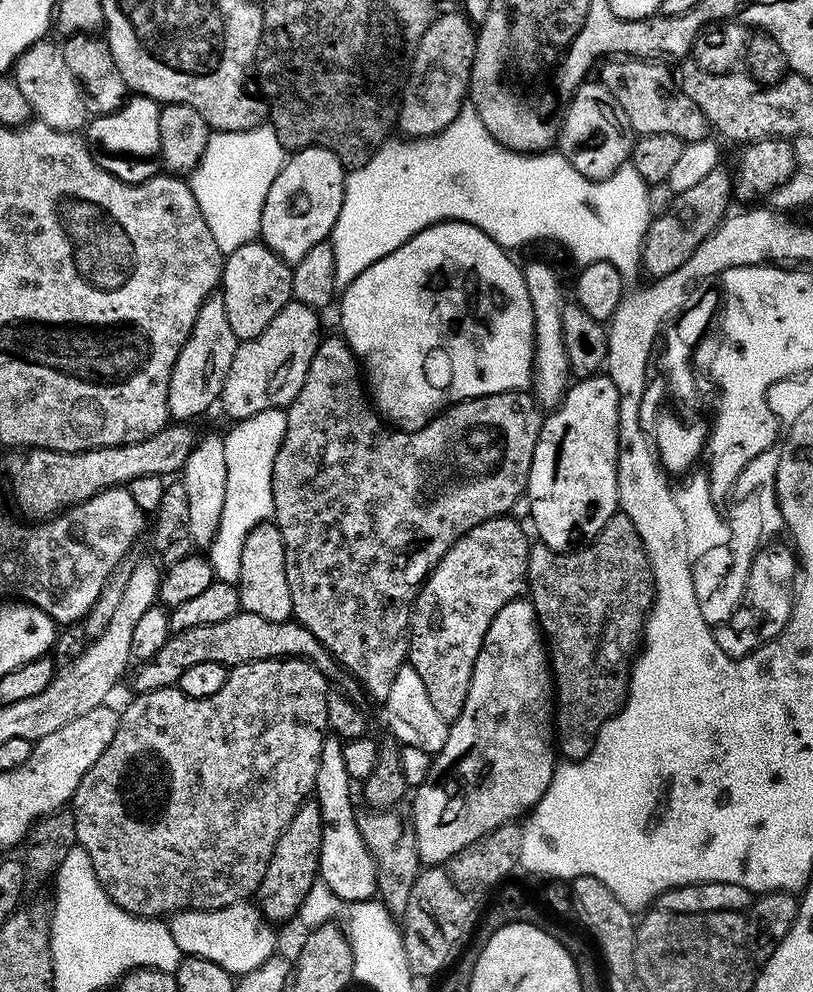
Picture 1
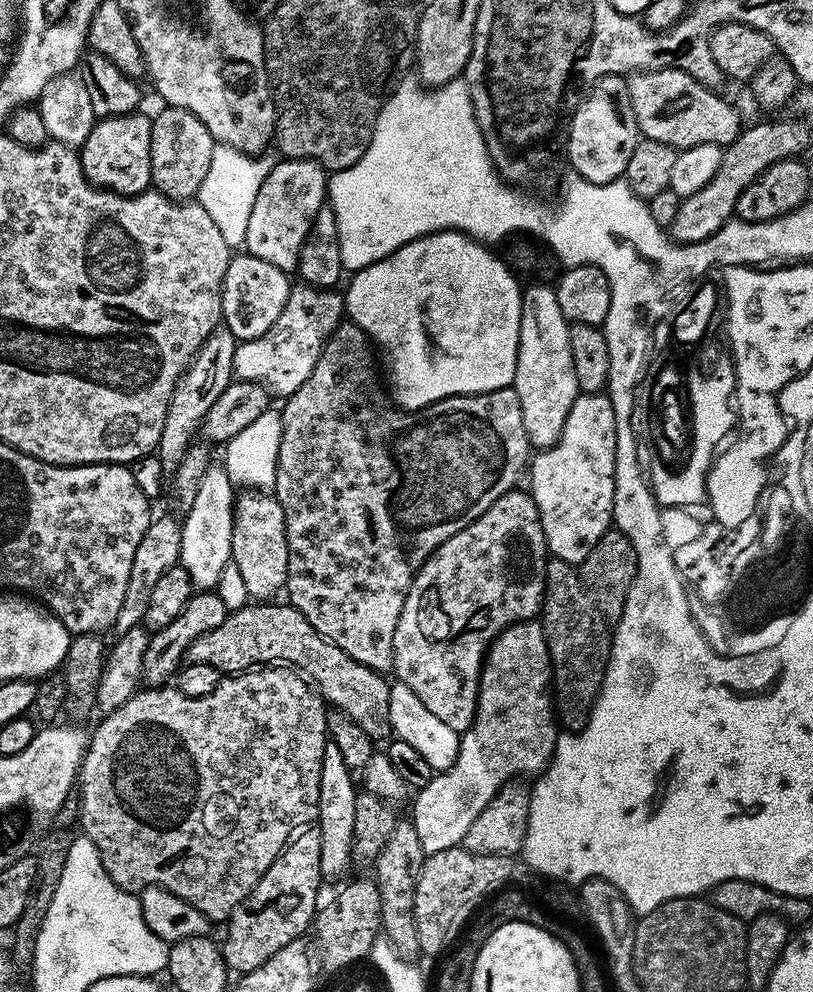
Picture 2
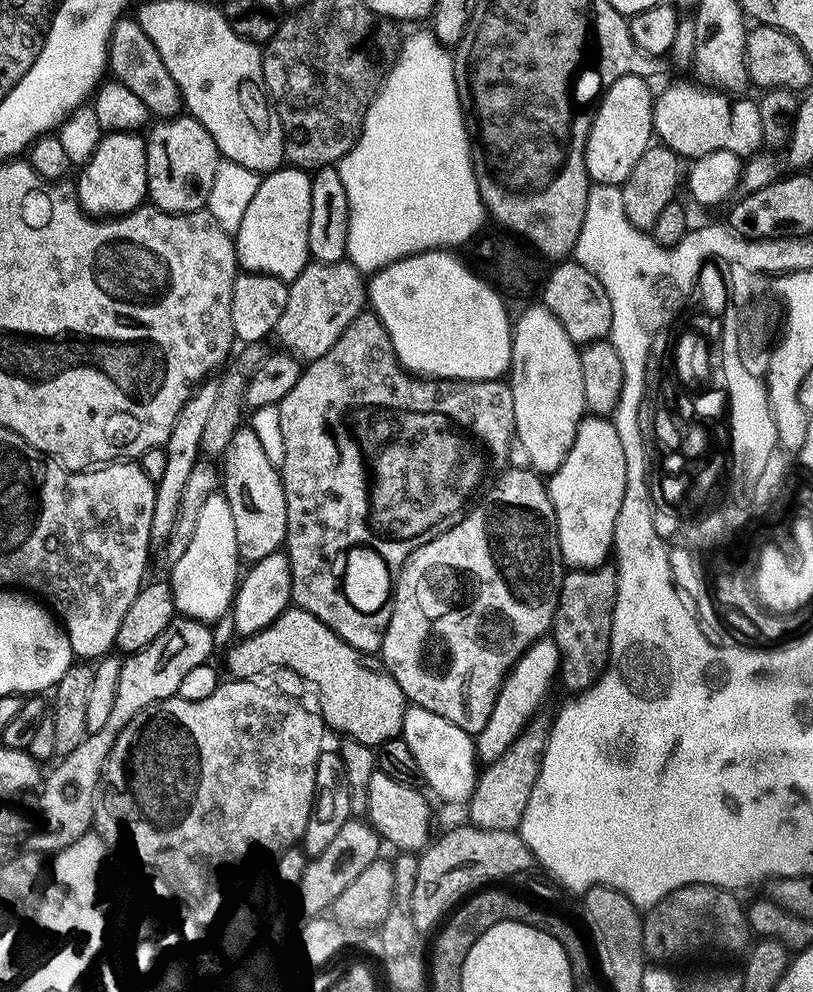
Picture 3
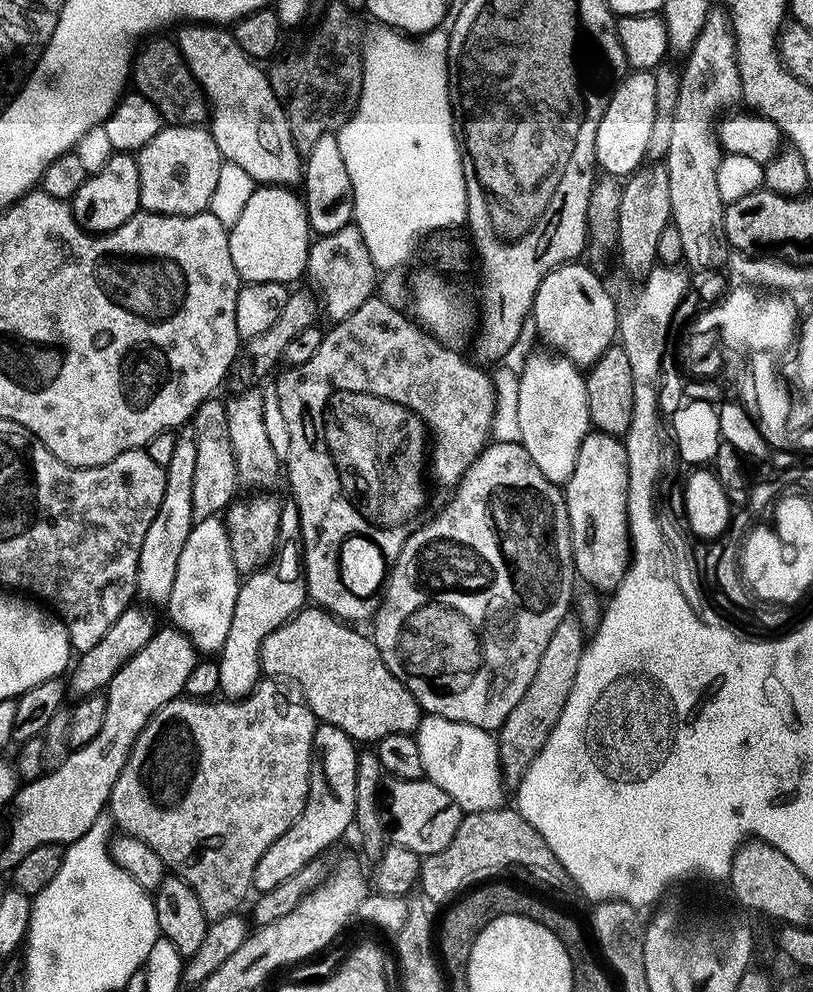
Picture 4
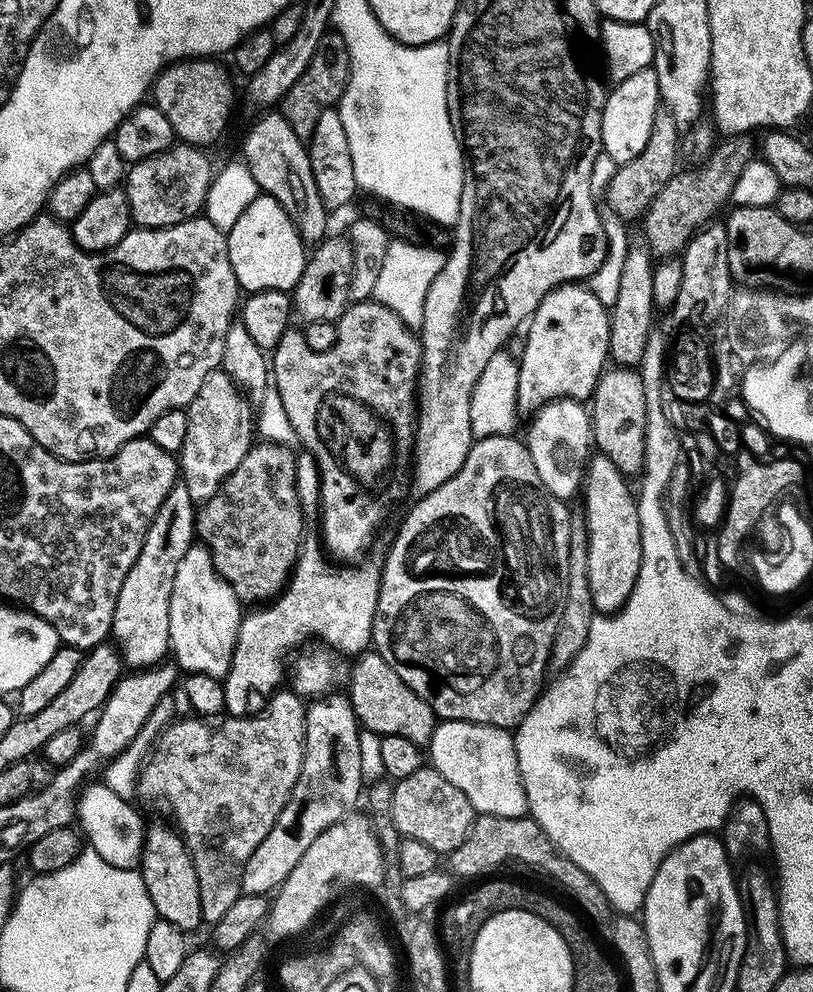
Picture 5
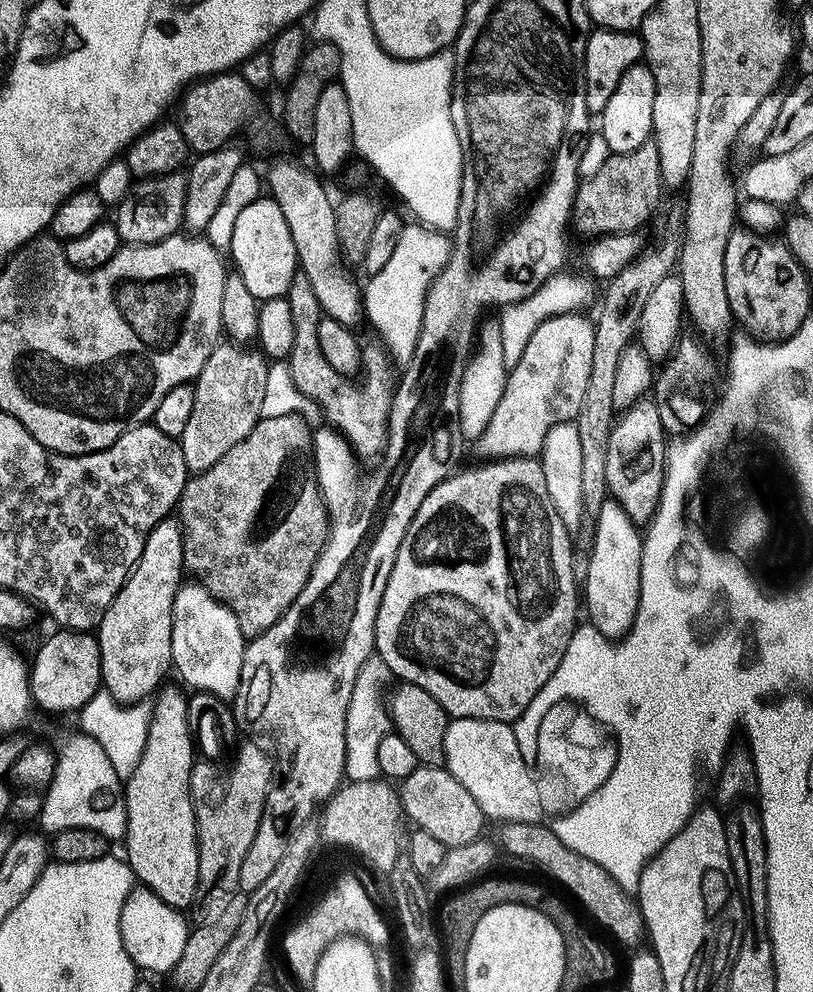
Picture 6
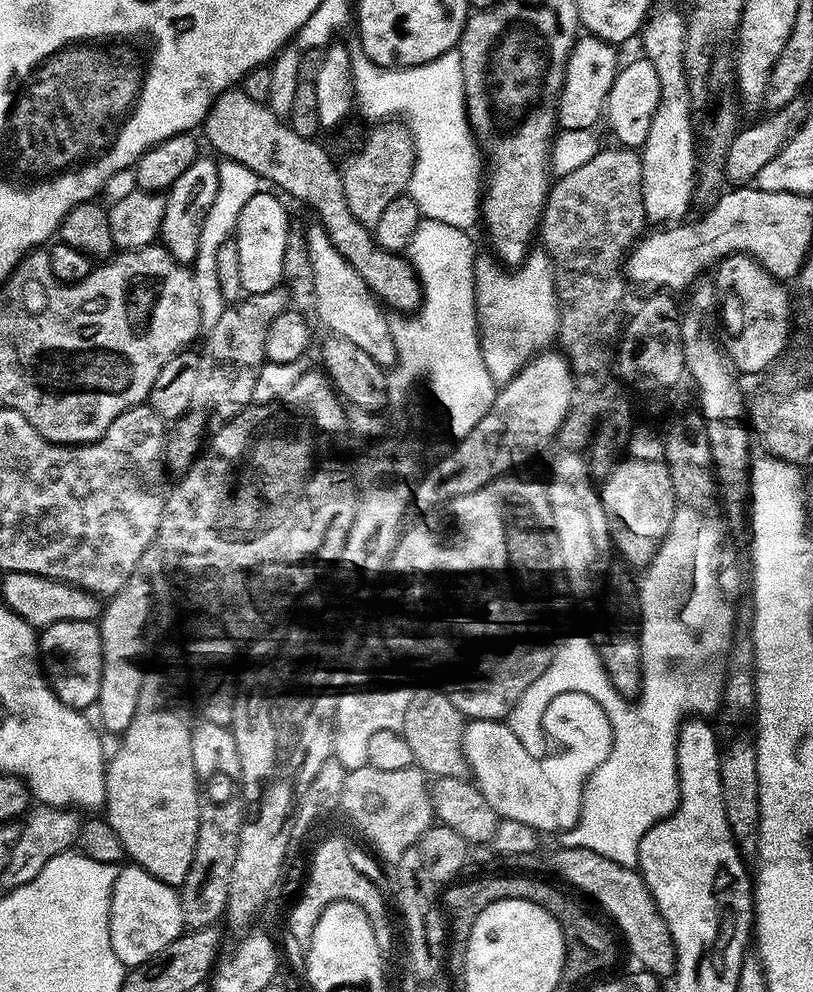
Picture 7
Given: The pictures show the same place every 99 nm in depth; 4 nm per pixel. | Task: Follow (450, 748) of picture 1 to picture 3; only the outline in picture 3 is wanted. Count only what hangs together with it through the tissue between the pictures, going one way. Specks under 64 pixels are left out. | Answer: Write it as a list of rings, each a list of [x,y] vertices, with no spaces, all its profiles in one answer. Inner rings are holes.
[[[541,638],[533,642],[518,658],[500,688],[498,698],[494,702],[494,710],[490,710],[490,718],[486,726],[475,737],[474,743],[479,759],[484,762],[497,760],[524,733],[524,729],[536,719],[548,691],[552,688],[552,680],[557,679],[560,670],[558,646],[550,638]]]

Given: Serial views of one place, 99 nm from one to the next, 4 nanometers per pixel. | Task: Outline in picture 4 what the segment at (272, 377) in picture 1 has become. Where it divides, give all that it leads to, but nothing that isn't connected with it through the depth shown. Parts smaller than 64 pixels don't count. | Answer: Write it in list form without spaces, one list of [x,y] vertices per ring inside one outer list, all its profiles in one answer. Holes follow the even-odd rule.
[[[356,225],[343,227],[332,235],[317,237],[309,245],[306,280],[313,284],[311,287],[322,301],[323,315],[328,315],[332,322],[354,314],[367,299],[374,296],[378,288],[378,269]]]

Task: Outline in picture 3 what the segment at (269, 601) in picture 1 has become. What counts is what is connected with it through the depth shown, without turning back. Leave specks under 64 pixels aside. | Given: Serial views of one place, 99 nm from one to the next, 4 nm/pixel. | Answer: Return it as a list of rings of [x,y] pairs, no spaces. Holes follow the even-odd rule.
[[[241,426],[230,438],[230,446],[222,457],[222,491],[230,502],[230,514],[234,514],[234,534],[240,547],[240,559],[255,562],[285,547],[286,494],[280,481],[280,469],[270,462],[258,434],[251,426]]]

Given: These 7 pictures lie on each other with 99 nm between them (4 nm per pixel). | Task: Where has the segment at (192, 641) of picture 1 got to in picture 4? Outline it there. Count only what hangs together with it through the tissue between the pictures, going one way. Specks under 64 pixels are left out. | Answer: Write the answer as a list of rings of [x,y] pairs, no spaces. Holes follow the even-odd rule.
[[[305,606],[265,637],[260,650],[260,671],[268,678],[281,676],[284,680],[293,680],[304,691],[303,703],[316,715],[317,721],[338,727],[353,742],[375,742],[386,738],[386,734],[415,733],[422,719],[420,703],[401,680],[390,674],[376,643],[352,628],[355,627],[351,623],[336,619],[323,608]]]

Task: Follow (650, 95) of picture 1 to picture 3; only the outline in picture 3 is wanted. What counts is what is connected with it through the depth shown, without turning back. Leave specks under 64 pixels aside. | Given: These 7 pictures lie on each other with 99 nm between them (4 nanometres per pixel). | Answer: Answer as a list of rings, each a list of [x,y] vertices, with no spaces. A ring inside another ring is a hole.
[[[696,82],[691,83],[672,84],[655,97],[652,127],[659,143],[689,161],[699,160],[700,157],[714,154],[718,150],[726,150],[741,158],[754,156],[761,151],[764,135],[762,118],[758,114],[755,99],[736,100],[740,98],[720,90],[709,90]]]

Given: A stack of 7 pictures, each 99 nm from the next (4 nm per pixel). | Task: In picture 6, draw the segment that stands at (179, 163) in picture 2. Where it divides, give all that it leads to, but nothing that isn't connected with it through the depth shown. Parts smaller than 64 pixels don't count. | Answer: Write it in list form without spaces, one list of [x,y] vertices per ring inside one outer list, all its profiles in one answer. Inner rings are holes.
[[[177,170],[168,172],[165,176],[149,176],[140,178],[132,185],[132,189],[126,194],[126,198],[122,198],[120,204],[115,205],[114,223],[121,241],[125,245],[133,244],[153,244],[154,242],[162,242],[166,238],[177,235],[181,231],[184,223],[184,211],[187,204],[187,186],[188,178],[183,171]]]

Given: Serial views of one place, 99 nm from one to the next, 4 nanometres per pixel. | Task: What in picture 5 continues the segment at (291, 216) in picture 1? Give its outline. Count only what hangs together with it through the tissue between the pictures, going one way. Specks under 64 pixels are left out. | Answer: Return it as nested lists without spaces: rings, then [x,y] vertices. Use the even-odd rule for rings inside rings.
[[[263,194],[256,196],[254,202],[242,210],[242,218],[238,218],[238,222],[227,229],[226,235],[230,266],[234,266],[236,281],[245,293],[262,290],[291,293],[298,278],[302,278],[306,241],[300,237],[294,222],[290,222],[290,214],[286,214],[286,210],[274,197]]]

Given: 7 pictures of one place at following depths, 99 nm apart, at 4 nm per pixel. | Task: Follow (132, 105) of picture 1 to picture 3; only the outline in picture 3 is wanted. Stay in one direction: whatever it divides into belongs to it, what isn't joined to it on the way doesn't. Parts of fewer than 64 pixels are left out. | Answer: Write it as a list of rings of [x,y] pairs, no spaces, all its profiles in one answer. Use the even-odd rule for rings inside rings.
[[[110,132],[101,135],[94,154],[79,169],[80,177],[74,180],[76,197],[82,210],[97,218],[124,216],[148,200],[148,179],[146,178],[146,140],[140,132]]]

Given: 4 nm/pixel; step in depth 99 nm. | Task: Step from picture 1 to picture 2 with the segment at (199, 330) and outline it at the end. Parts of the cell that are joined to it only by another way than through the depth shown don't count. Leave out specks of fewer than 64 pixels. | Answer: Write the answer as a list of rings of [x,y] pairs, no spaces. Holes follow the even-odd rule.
[[[216,327],[192,359],[190,366],[180,375],[170,398],[170,406],[166,410],[166,422],[162,426],[162,438],[158,445],[158,455],[165,473],[171,474],[178,470],[180,460],[186,458],[189,448],[197,439],[200,424],[206,418],[206,410],[214,406],[218,394],[222,394],[222,390],[226,390],[226,386],[232,383],[232,363],[237,343],[228,328]]]

